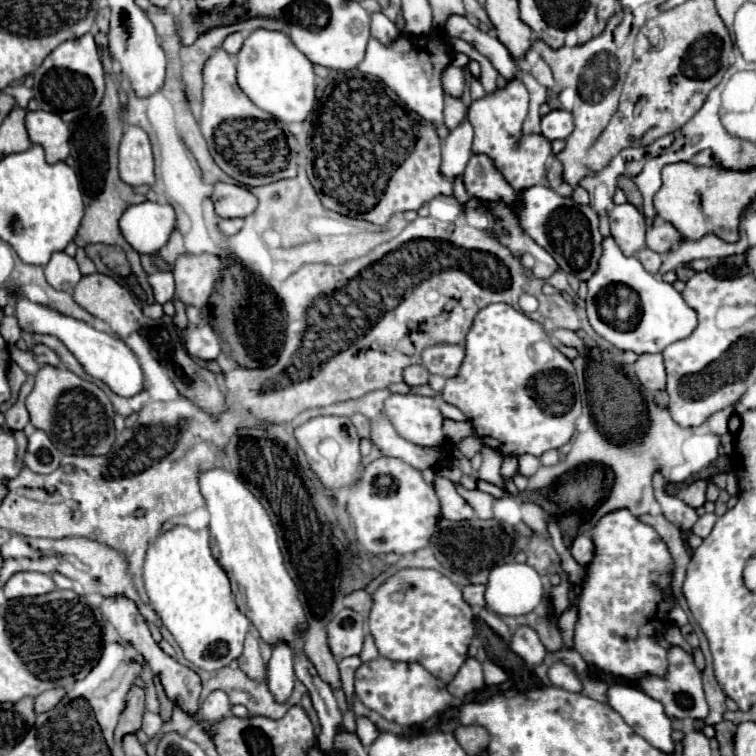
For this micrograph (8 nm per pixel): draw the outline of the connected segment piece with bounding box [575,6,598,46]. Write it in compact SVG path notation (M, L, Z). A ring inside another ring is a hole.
M590 6L585 10L585 13L580 18L579 22L575 26L577 30L578 40L576 44L586 44L590 38L592 38L592 30L594 30L594 24L596 24L596 8Z

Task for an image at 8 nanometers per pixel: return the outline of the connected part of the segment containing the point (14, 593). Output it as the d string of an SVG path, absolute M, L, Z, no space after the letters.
M18 572L4 586L6 598L40 596L40 594L48 594L52 590L54 590L52 578L42 572Z

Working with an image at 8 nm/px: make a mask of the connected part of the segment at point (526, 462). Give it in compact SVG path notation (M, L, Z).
M524 454L524 456L520 456L520 460L518 460L518 472L522 474L522 476L532 476L536 470L540 468L540 460L538 458L534 458L534 456L530 456L530 454Z

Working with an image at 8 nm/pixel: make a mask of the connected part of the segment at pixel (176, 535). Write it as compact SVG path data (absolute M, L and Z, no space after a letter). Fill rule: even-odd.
M176 526L160 534L154 540L154 544L146 550L142 570L144 570L142 578L144 578L144 590L148 594L148 600L156 610L156 614L160 616L164 628L174 636L176 644L180 646L188 662L192 662L196 668L202 668L202 670L218 670L228 666L232 660L236 660L242 654L242 644L244 644L246 632L250 630L250 620L238 610L234 594L230 590L228 576L212 556L208 528L192 530L188 526Z

